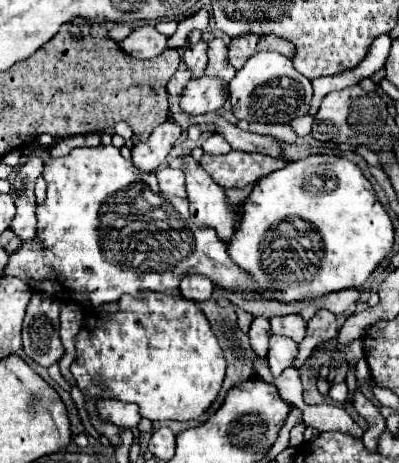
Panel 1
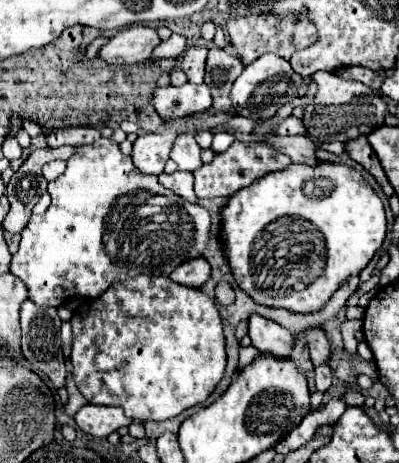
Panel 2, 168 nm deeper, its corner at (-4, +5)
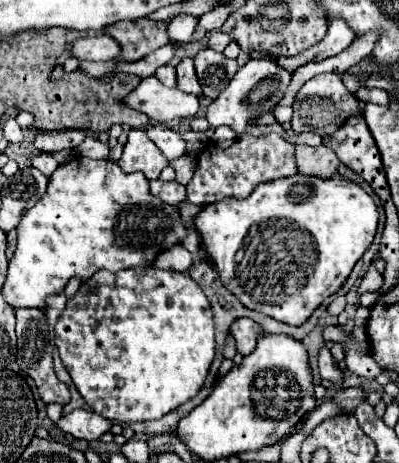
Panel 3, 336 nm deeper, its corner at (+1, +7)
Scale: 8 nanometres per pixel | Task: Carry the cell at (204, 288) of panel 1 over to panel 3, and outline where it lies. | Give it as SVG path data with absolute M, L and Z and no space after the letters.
M175 244L175 246L167 248L165 252L161 252L153 260L153 266L155 268L175 270L175 272L187 272L191 268L191 264L193 264L193 256L181 244Z

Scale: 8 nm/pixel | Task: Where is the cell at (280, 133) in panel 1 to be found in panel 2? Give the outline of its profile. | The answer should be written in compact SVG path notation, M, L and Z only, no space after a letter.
M218 46L210 48L204 82L208 84L208 88L212 92L214 110L226 112L232 116L236 114L236 110L232 108L232 102L230 102L230 86L240 76L242 70L244 70L244 66L242 66L240 58L236 58L230 50L218 48Z

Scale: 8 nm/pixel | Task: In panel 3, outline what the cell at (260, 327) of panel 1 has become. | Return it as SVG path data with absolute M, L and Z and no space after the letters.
M239 318L231 324L229 328L229 334L235 338L235 344L237 344L237 352L241 356L247 356L255 350L255 344L257 344L257 336L263 334L259 332L259 326L253 322L253 320L247 320L247 318Z

